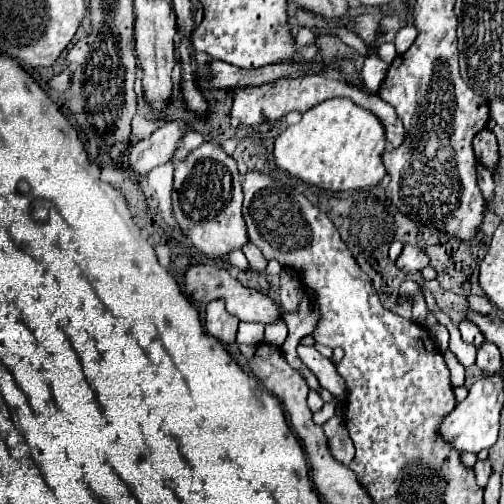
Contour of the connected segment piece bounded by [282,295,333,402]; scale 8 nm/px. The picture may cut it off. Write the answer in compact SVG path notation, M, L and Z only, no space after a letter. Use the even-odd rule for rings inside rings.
M306 295L300 303L300 309L296 313L286 313L284 315L284 321L288 325L288 337L286 337L286 343L282 345L282 353L286 357L286 361L294 367L294 369L301 372L310 389L315 389L320 393L324 402L330 402L333 399L333 395L327 390L320 387L316 375L310 373L306 365L302 365L300 357L296 355L296 347L300 343L302 337L310 335L314 331L314 325L318 321L318 307L314 305L314 301Z

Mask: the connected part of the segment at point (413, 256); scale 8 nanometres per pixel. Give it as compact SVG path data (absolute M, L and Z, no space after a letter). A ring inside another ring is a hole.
M404 245L402 255L396 259L396 267L402 273L420 273L426 265L428 265L428 257L422 255L422 249L412 245Z

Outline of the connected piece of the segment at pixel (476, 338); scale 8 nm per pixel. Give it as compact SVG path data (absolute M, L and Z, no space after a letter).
M466 319L460 323L460 333L462 333L462 339L466 343L472 343L474 347L480 347L486 341L484 335L480 333L480 329L472 321L466 321Z

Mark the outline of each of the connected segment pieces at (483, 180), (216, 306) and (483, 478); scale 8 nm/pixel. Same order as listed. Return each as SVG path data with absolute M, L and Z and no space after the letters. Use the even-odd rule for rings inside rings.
M478 165L476 171L478 171L478 187L480 187L484 199L488 203L492 203L494 201L494 179L492 179L492 173L486 171L482 165Z
M222 301L208 303L206 315L204 315L204 327L206 327L208 335L222 341L224 345L230 345L236 341L238 323L240 321L236 317L230 317L230 313L226 313Z
M486 459L486 461L476 461L476 465L474 465L474 475L476 475L476 483L478 483L480 487L484 487L484 485L488 483L490 473L492 473L492 469L490 469L490 461L488 461L488 459Z

